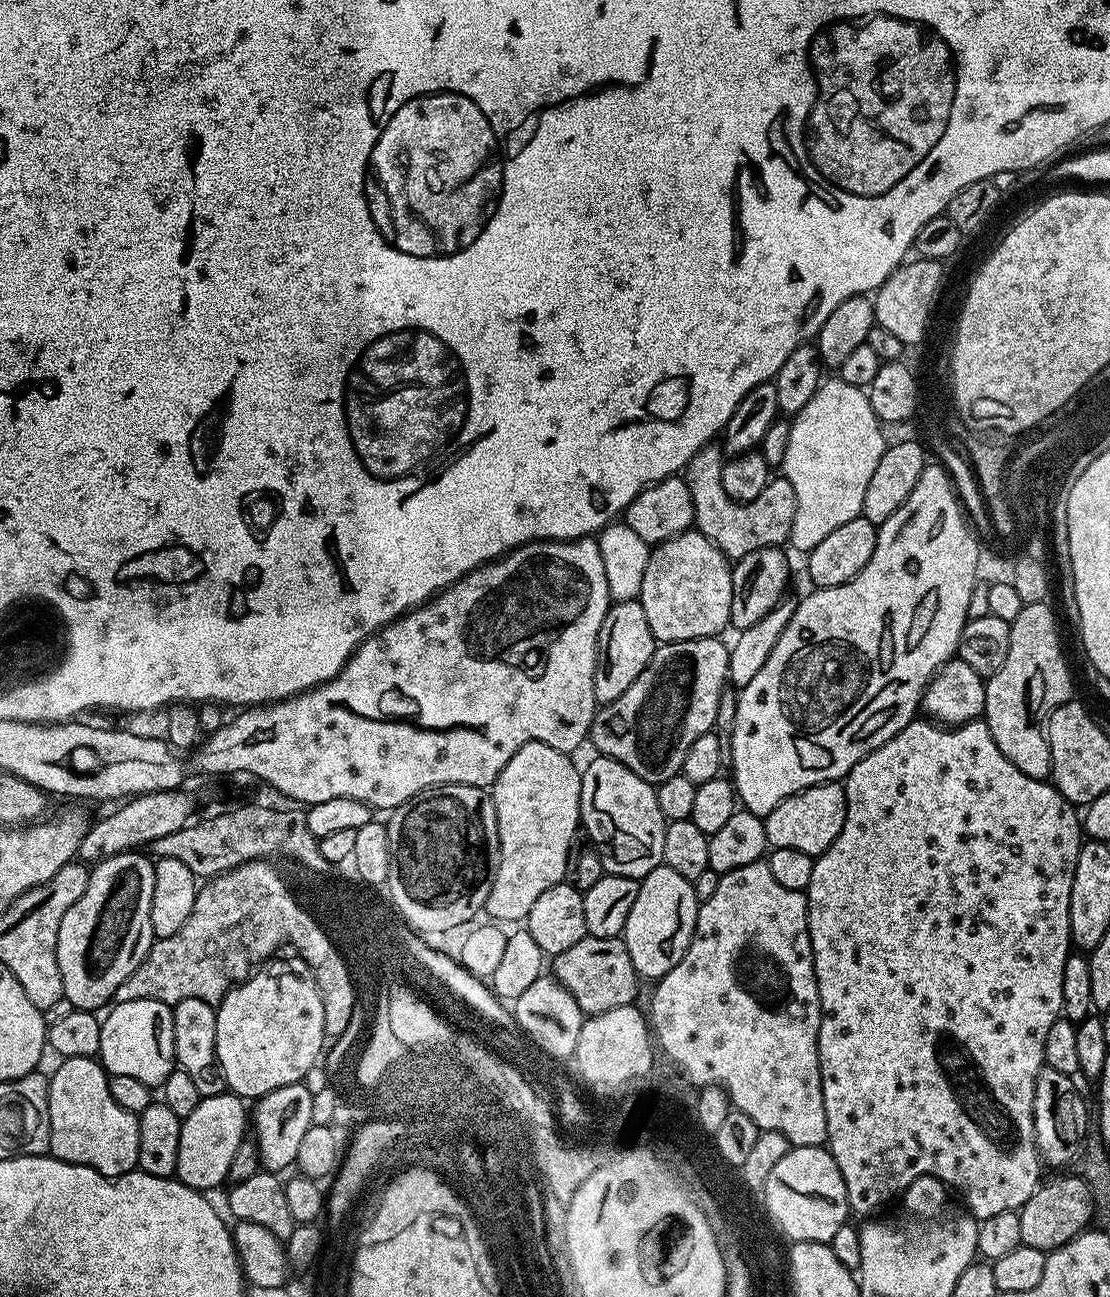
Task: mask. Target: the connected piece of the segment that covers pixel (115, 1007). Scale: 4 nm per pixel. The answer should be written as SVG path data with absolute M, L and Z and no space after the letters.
M157 1000L113 1003L111 1008L112 1013L103 1017L100 1026L102 1042L98 1059L104 1071L114 1076L127 1074L149 1086L163 1085L166 1077L172 1073L176 1059L176 1027L172 1021L172 1008Z

